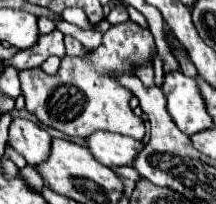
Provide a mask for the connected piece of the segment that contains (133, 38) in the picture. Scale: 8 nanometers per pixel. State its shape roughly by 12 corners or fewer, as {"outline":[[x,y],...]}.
{"outline":[[112,26],[86,58],[56,76],[20,74],[26,110],[44,126],[88,138],[142,140],[142,118],[114,72],[150,62],[154,38]]}

